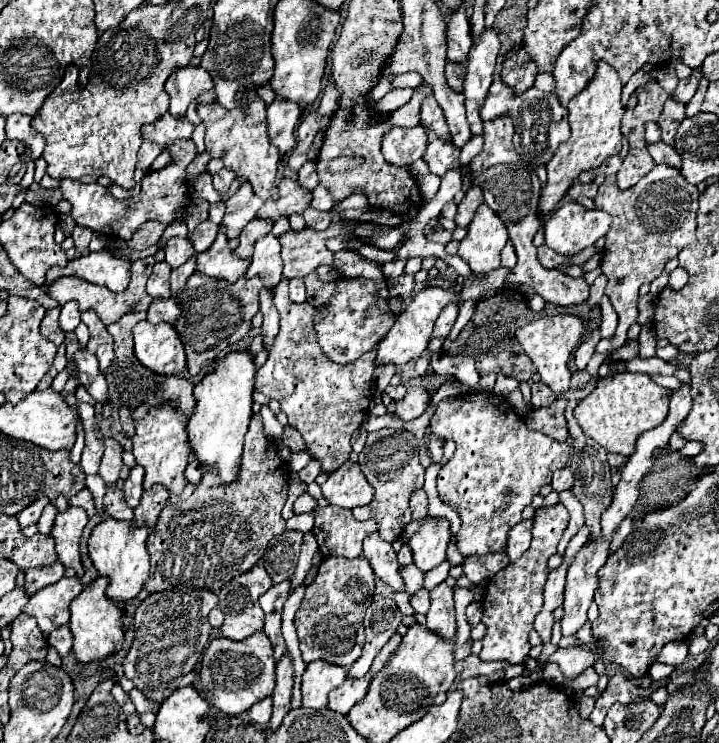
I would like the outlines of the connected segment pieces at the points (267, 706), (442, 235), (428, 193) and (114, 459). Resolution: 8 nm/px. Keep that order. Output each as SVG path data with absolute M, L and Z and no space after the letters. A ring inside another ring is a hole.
M267 697L267 699L255 703L255 705L249 709L249 719L251 719L255 725L263 727L263 725L267 725L269 719L271 719L271 709L273 709L273 701L271 701L271 697Z
M437 217L427 223L427 227L425 227L425 237L427 237L429 241L441 241L443 245L447 245L447 243L451 241L451 233L443 229L443 225L439 223Z
M429 173L429 175L421 177L421 179L417 181L417 185L419 185L419 191L421 191L423 199L427 199L427 201L433 199L435 193L437 193L437 189L439 189L439 183L441 183L441 177L439 177L439 175Z
M103 439L103 443L105 443L105 455L101 459L99 475L103 477L103 481L107 485L113 485L119 479L119 471L123 467L123 463L121 463L123 447L115 439Z

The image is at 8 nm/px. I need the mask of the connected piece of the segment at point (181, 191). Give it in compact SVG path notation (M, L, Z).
M175 139L167 145L167 151L171 153L171 161L167 167L159 169L159 171L149 171L143 177L143 189L137 197L119 201L115 199L109 189L101 187L99 183L79 183L73 179L61 179L59 189L63 193L63 199L71 203L71 217L75 219L77 225L83 225L87 229L93 229L95 233L103 233L109 237L119 237L129 241L131 235L139 229L141 223L157 219L165 225L169 225L173 221L173 215L177 211L177 207L181 203L185 203L185 193L187 193L187 175L185 169L187 165L193 161L197 149L195 143L191 139Z

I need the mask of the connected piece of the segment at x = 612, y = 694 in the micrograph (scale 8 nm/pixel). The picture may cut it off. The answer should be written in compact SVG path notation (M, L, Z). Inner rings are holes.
M621 673L613 675L613 677L609 679L609 685L607 685L605 695L596 700L595 709L593 709L591 717L589 717L589 721L591 721L593 725L601 727L605 715L607 715L607 711L611 709L613 703L631 703L636 701L639 697L651 697L651 693L657 691L659 687L665 687L667 681L669 681L669 679L655 681L651 687L647 687L647 689L641 691L641 689L638 686L633 685L629 679L625 679Z

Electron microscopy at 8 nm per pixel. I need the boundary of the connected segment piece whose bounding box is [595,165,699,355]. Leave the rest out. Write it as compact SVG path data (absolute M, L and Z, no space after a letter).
M655 165L649 175L625 191L617 187L613 175L601 183L595 207L607 211L613 219L603 249L601 269L609 279L605 295L619 315L619 327L613 339L603 339L597 345L597 353L607 355L611 349L619 349L627 343L627 329L637 321L639 287L657 279L663 273L665 263L693 243L697 229L697 199L697 187L685 183L681 171L671 165Z

